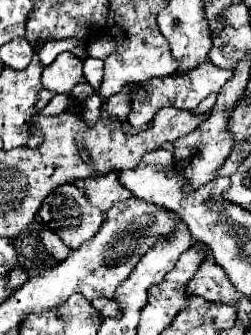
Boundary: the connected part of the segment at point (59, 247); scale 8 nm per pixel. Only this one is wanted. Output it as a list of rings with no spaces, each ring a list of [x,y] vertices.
[[[39,225],[39,235],[41,235],[41,241],[43,241],[45,249],[49,251],[49,255],[55,257],[57,261],[65,261],[67,255],[71,255],[71,249],[59,237],[55,237],[55,233],[51,229],[47,229],[45,225]]]

